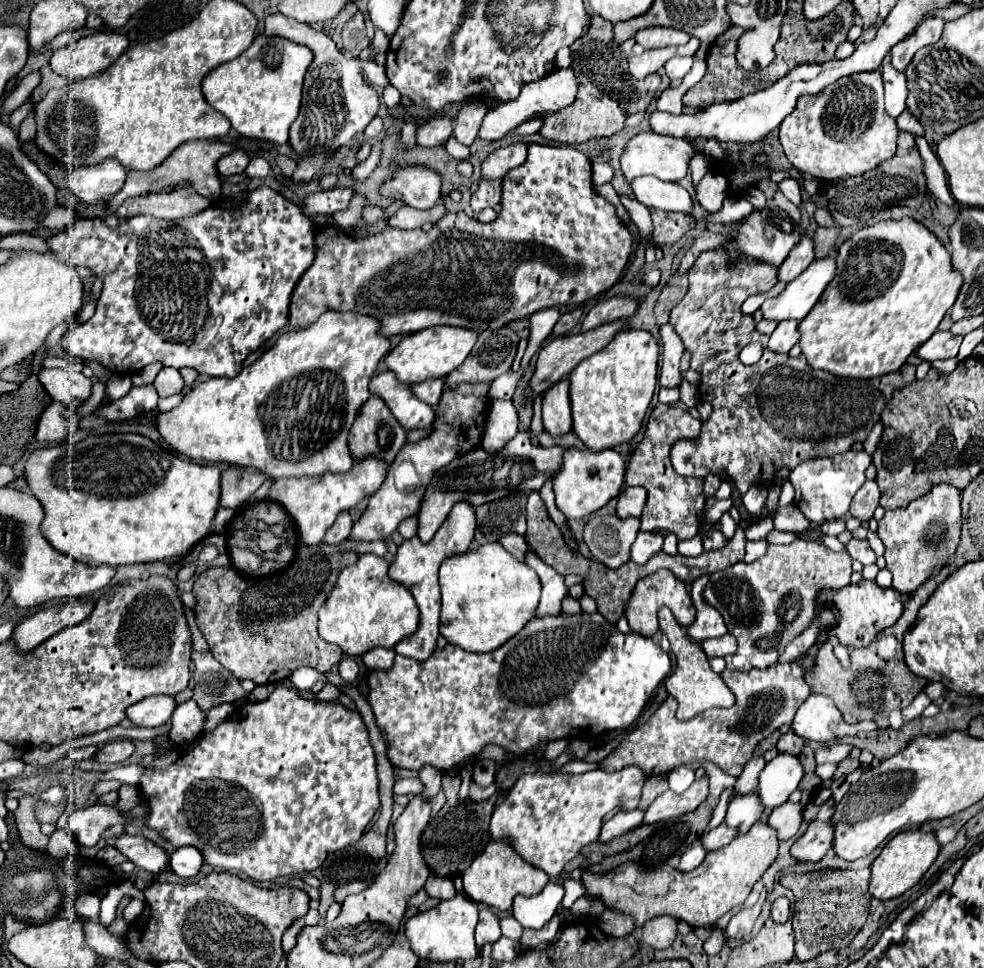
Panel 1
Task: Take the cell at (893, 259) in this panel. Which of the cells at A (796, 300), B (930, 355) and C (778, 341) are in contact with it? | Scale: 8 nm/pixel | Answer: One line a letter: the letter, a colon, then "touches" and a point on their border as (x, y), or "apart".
A: touches (824, 288)
B: touches (924, 340)
C: touches (798, 331)

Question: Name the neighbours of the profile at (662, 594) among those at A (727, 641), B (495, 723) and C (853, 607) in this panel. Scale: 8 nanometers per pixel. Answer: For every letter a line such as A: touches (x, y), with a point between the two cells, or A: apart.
A: apart
B: touches (640, 634)
C: apart

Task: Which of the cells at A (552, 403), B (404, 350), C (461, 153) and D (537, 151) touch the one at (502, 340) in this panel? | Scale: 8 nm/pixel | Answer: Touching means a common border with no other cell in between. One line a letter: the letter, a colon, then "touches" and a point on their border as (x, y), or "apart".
A: apart
B: touches (466, 357)
C: apart
D: touches (494, 329)

